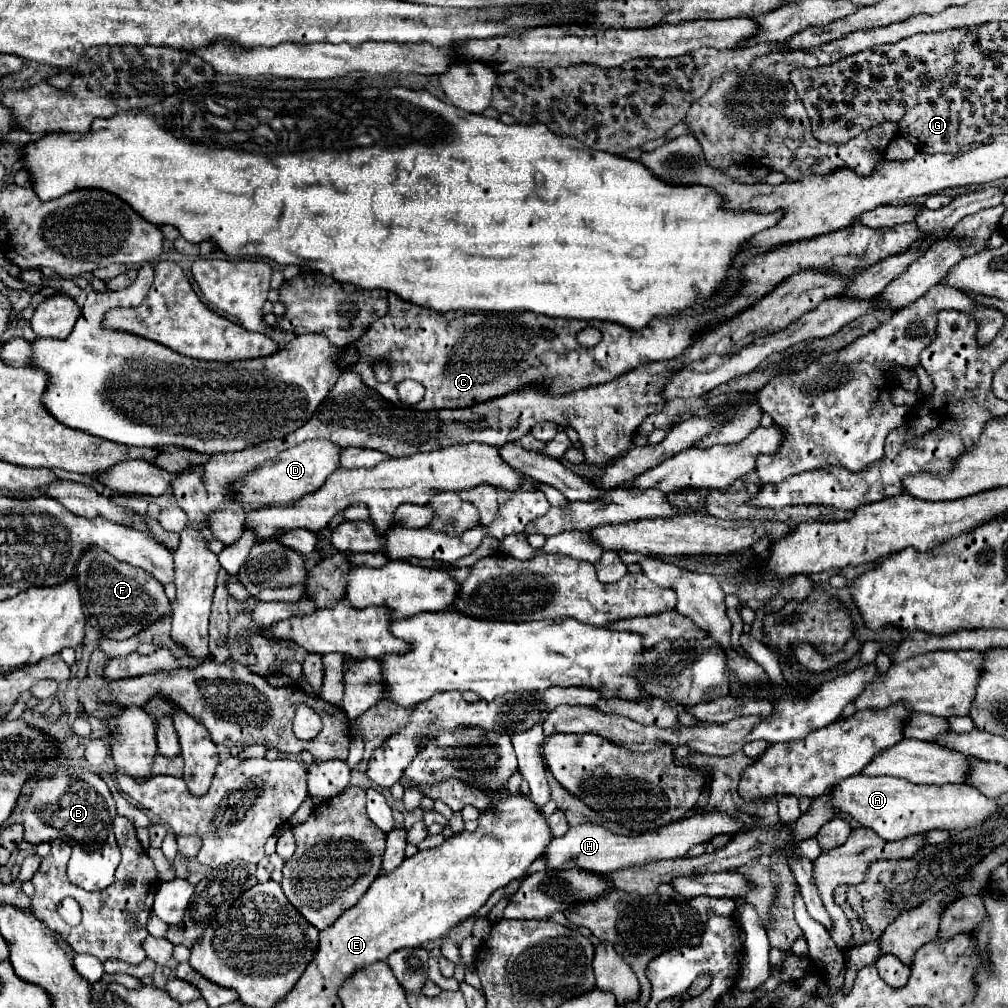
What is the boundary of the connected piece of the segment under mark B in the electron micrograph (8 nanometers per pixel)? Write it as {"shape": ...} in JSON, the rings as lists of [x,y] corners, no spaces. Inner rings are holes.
{"shape":[[[63,762],[45,764],[29,782],[31,798],[23,808],[25,840],[32,845],[61,838],[71,846],[71,860],[67,864],[69,882],[83,890],[103,890],[115,880],[121,852],[113,836],[113,818],[117,816],[115,800],[105,780],[85,768],[69,768]]]}

